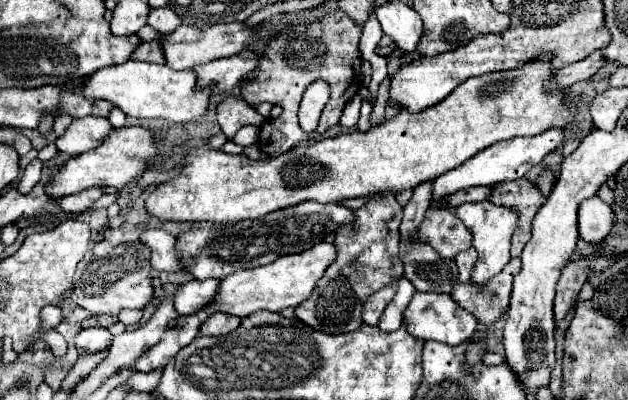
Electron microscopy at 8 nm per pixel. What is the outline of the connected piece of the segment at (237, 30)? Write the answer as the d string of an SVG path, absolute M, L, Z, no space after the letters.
M242 22L214 24L214 26L208 26L204 30L182 24L172 34L162 34L160 44L162 44L162 50L166 52L166 64L170 68L190 70L190 68L194 68L198 64L204 64L204 62L210 62L214 58L226 58L226 56L234 56L234 54L246 50L248 44L254 40L254 36L256 36L256 32L246 28Z

